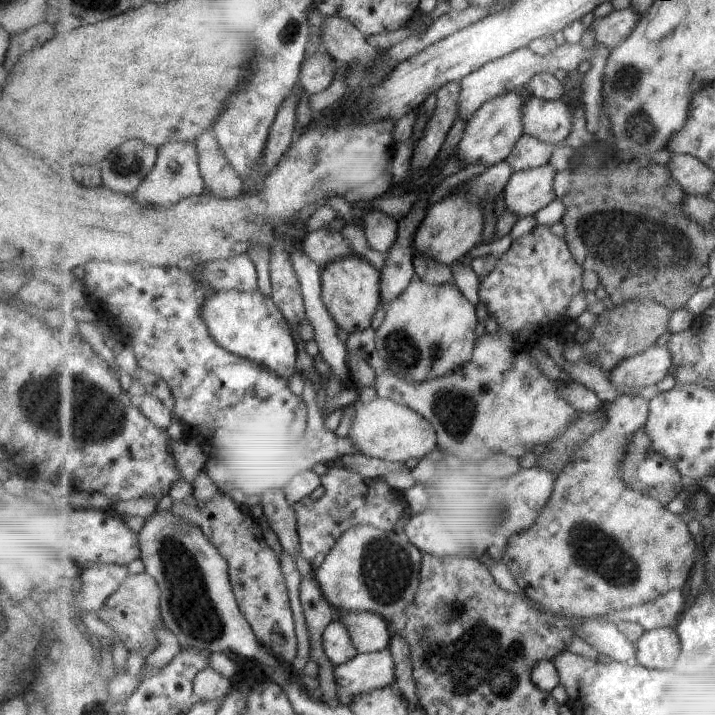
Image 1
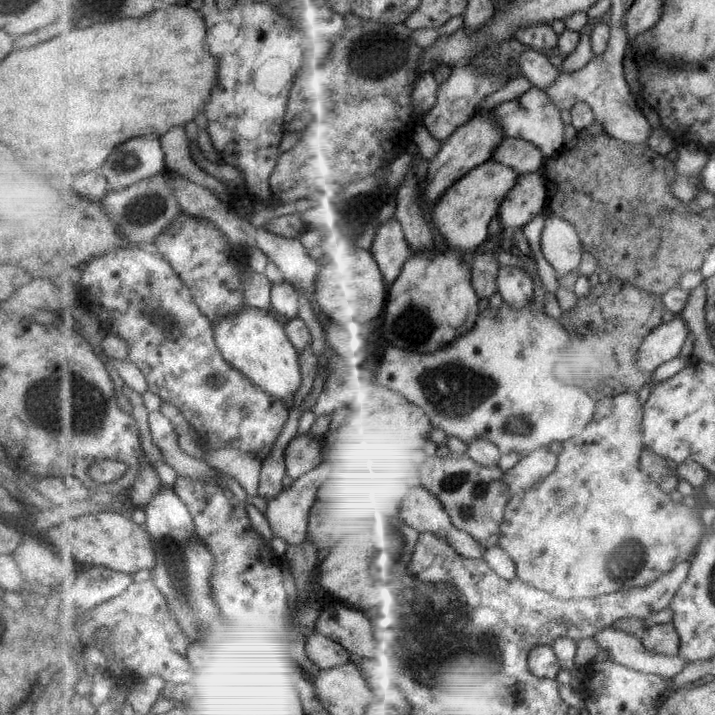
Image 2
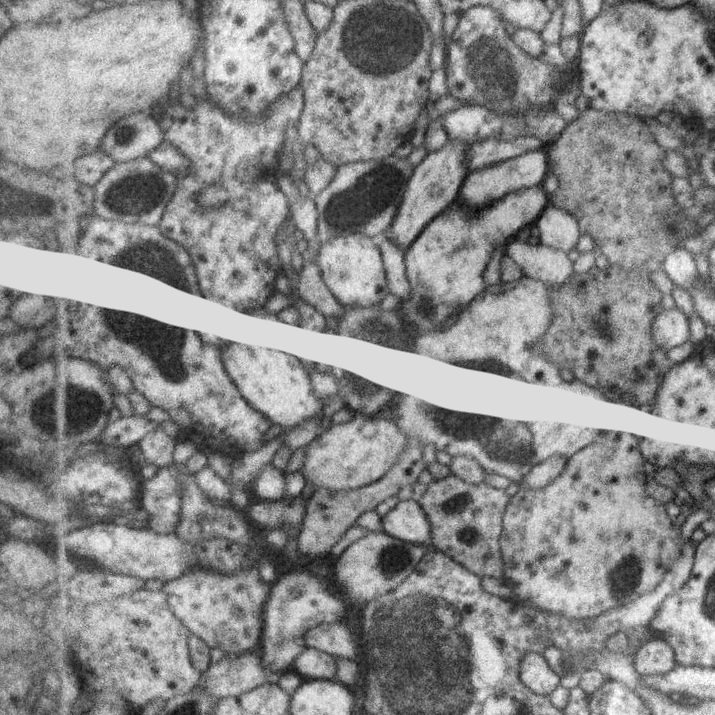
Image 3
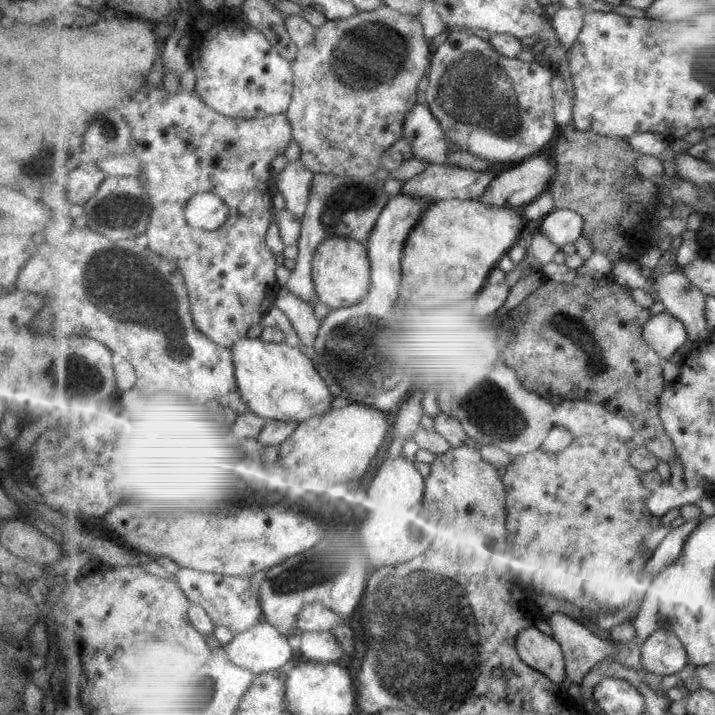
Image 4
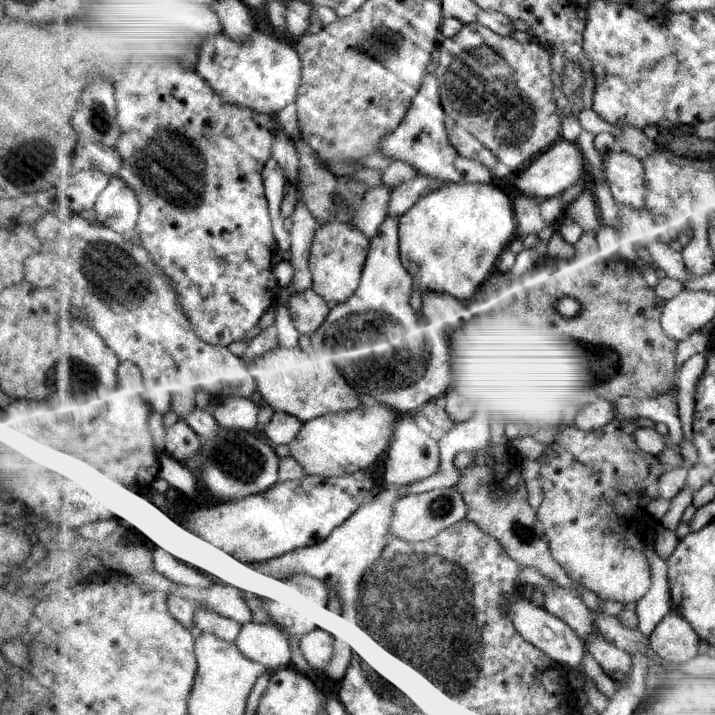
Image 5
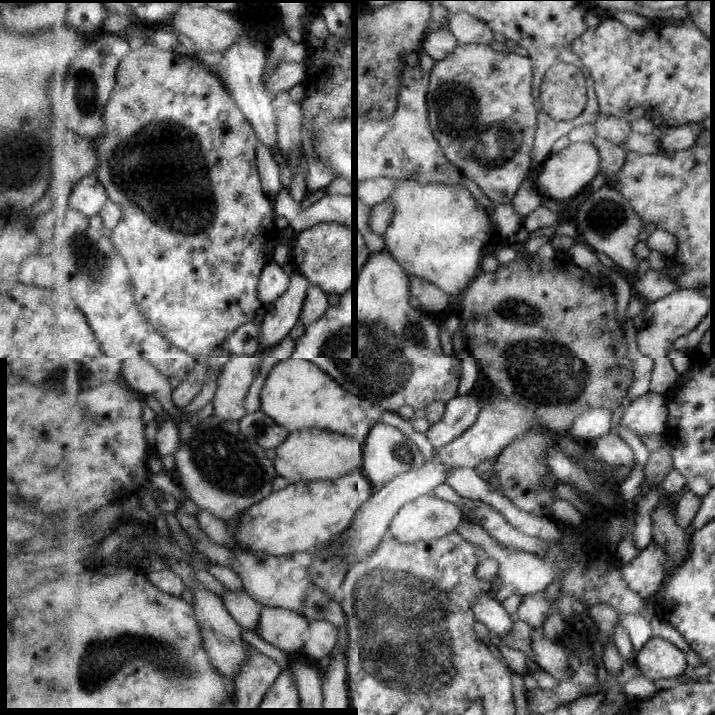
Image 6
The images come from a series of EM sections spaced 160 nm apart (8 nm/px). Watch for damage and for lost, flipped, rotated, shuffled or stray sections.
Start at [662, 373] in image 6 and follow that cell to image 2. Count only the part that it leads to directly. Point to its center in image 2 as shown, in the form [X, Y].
[666, 343]

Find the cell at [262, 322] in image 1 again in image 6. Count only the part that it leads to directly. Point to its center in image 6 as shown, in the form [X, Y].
[297, 394]

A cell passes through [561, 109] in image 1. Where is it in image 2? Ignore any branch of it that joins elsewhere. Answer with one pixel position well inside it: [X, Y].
[533, 117]

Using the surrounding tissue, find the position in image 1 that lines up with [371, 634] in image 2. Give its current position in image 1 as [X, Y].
[367, 628]

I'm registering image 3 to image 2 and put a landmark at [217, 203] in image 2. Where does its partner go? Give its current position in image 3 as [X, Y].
[221, 180]

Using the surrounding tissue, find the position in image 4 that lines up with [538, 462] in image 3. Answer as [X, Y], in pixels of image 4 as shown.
[535, 443]

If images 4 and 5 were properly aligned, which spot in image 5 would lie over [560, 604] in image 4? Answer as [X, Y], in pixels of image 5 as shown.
[568, 589]

